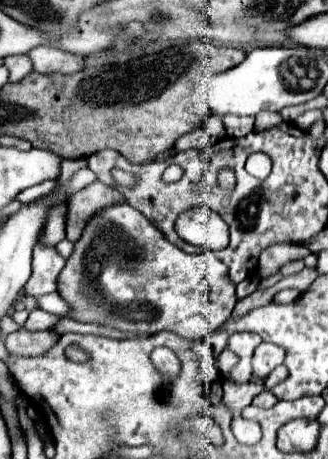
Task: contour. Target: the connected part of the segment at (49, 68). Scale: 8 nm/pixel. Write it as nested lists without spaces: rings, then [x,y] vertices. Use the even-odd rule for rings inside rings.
[[[37,46],[29,50],[27,56],[33,62],[33,72],[41,72],[41,74],[51,74],[51,72],[71,74],[71,72],[79,72],[85,64],[83,56],[75,56],[49,46]]]

